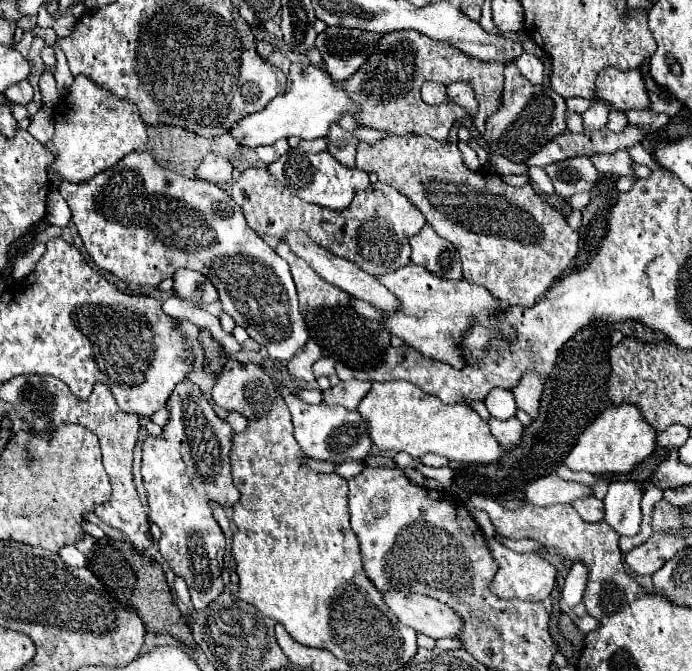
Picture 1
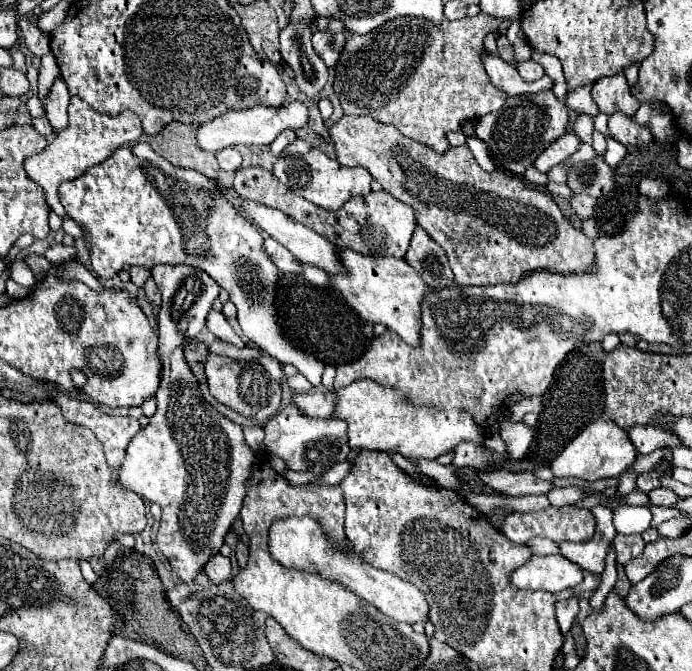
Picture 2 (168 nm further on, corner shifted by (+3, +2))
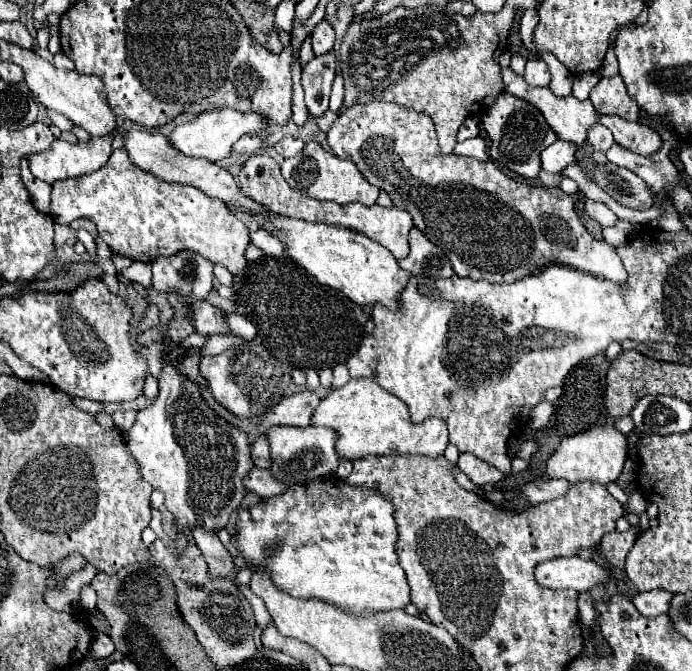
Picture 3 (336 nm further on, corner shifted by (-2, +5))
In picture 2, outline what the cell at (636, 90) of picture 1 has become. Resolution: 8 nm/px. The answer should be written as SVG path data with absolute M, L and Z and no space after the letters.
M615 74L611 78L601 78L595 82L591 96L597 108L605 114L613 114L621 110L627 116L633 116L637 112L639 102L631 96L629 84L623 74Z

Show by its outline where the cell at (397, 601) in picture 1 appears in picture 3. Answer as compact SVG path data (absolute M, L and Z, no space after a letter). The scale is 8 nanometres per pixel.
M336 475L314 479L298 485L282 495L256 503L250 509L238 511L236 545L254 567L264 567L272 573L276 587L294 597L316 597L334 603L352 613L392 611L410 605L410 585L396 559L396 523L392 505L386 497L370 489L356 489Z

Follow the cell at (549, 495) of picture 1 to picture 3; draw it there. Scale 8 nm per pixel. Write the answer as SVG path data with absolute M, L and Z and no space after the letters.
M462 453L460 459L458 459L458 467L470 477L472 483L476 483L480 487L484 487L486 483L500 483L506 477L506 473L498 471L496 467L478 459L472 453Z

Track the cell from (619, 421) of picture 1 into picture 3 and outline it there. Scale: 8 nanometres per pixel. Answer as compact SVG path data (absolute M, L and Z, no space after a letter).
M596 425L584 433L562 439L560 447L550 455L546 463L546 475L554 479L566 479L570 483L598 481L608 485L616 481L628 457L628 439L614 425Z

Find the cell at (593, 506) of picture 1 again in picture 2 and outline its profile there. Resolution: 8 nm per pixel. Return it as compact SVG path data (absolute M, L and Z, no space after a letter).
M561 486L561 488L549 490L547 498L553 506L567 506L567 504L577 504L579 500L583 500L585 492L577 486Z

